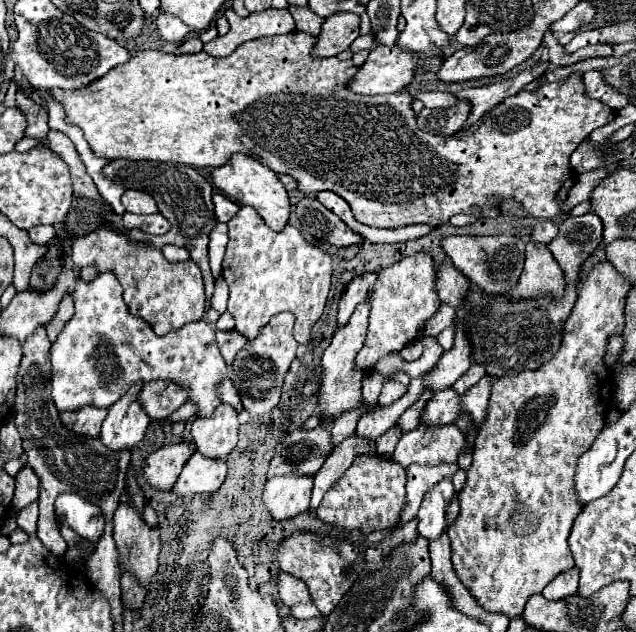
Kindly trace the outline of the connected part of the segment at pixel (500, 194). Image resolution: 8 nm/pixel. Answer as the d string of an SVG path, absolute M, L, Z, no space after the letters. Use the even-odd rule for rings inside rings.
M294 30L294 32L282 34L282 36L266 36L266 38L244 42L240 48L236 48L236 52L232 52L226 58L214 58L206 52L176 56L176 54L166 54L166 52L160 52L160 50L142 50L142 52L136 52L126 64L120 64L120 66L112 68L104 78L98 78L96 82L90 82L82 90L60 90L60 88L56 88L56 90L34 90L28 84L22 84L20 80L16 84L24 94L34 98L36 102L44 92L50 92L64 106L66 122L74 124L74 126L80 126L80 130L84 132L86 142L92 146L92 152L100 154L100 158L108 158L108 160L132 158L132 160L152 160L152 162L176 162L176 164L188 164L188 166L194 166L194 168L216 168L216 166L222 166L234 152L244 152L252 158L260 158L260 164L268 166L276 174L292 174L298 180L298 184L300 184L298 188L304 194L320 192L320 190L336 192L338 196L342 196L350 204L350 208L354 212L354 218L358 222L362 222L366 226L376 226L376 228L400 228L400 226L410 226L410 224L440 226L440 224L446 224L454 214L474 216L474 214L478 214L478 208L480 208L480 220L490 220L490 218L496 218L500 214L500 208L510 198L514 198L530 218L570 216L570 212L562 210L564 202L568 200L568 192L574 186L574 172L572 172L572 166L570 166L570 154L588 138L588 134L592 130L602 128L616 118L616 110L612 110L604 102L594 100L594 98L588 96L582 74L572 74L572 78L566 78L564 82L550 82L550 84L540 86L534 92L522 90L522 92L506 98L500 106L490 110L490 114L484 116L482 122L474 124L466 132L456 132L452 136L432 136L432 134L426 134L426 132L418 130L416 116L410 108L412 98L408 96L406 90L400 90L396 94L386 94L386 96L360 96L360 94L354 94L354 92L346 90L344 82L348 82L356 74L358 66L354 66L352 60L342 62L338 58L310 58L310 50L312 50L314 42L316 42L314 36Z

